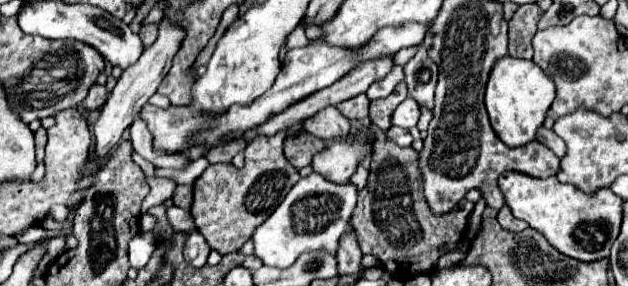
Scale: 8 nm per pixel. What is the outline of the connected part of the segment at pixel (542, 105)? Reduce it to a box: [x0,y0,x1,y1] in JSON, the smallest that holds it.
[485,57,555,147]

